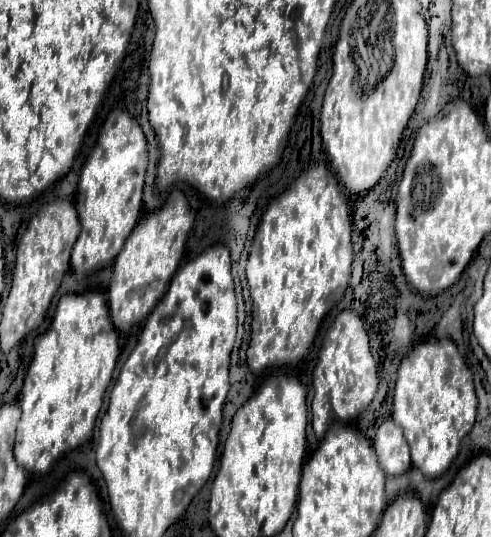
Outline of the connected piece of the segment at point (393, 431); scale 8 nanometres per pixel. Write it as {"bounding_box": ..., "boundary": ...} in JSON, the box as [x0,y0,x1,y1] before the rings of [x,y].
{"bounding_box":[374,419,410,475],"boundary":[[[386,419],[374,437],[374,451],[378,455],[380,467],[386,471],[386,475],[402,475],[406,473],[410,463],[410,449],[404,439],[402,427],[398,427],[392,419]]]}

